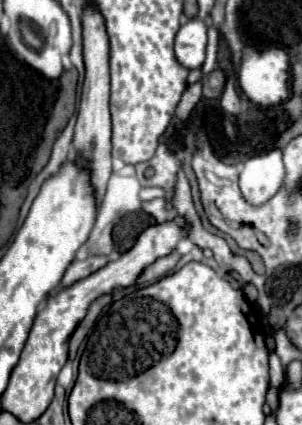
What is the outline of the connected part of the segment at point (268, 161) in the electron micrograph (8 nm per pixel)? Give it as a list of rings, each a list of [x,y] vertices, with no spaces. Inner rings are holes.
[[[272,150],[262,156],[248,158],[240,172],[240,192],[244,200],[252,206],[266,204],[282,186],[284,164],[282,152]]]

